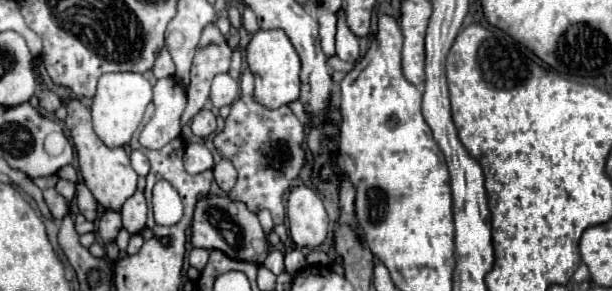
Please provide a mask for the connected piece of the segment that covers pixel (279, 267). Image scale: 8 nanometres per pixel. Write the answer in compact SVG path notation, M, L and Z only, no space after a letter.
M273 249L273 251L267 255L267 259L265 259L263 265L265 265L269 271L273 271L275 275L283 273L283 271L285 271L285 269L283 269L283 251Z

